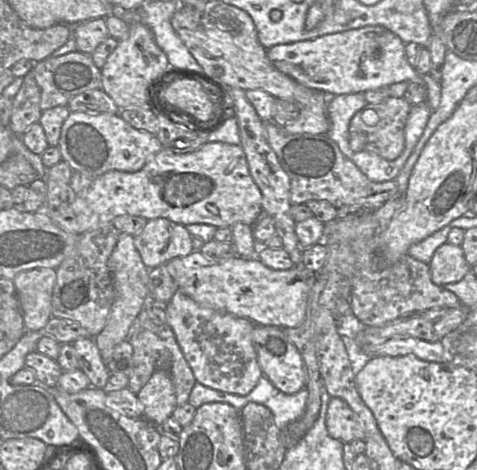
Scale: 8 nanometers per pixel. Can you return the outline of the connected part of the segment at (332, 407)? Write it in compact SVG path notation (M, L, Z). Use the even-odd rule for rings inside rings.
M331 398L327 414L326 428L330 437L343 443L364 440L366 434L357 414L340 398Z

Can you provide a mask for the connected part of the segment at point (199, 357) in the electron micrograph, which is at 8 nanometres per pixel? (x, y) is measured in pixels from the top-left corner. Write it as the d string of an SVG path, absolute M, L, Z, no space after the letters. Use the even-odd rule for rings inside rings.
M177 291L165 305L166 321L197 383L224 393L248 395L263 376L252 342L255 325L248 319L203 307Z

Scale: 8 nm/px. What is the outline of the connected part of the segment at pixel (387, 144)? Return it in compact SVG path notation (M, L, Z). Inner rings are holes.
M403 97L368 104L352 117L350 134L363 133L365 151L394 160L404 149L404 127L410 110L411 104Z

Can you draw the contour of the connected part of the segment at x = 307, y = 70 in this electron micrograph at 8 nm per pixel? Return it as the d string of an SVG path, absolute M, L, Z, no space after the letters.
M366 26L267 49L274 67L301 85L337 96L356 94L399 82L423 83L410 65L405 43L383 26Z

